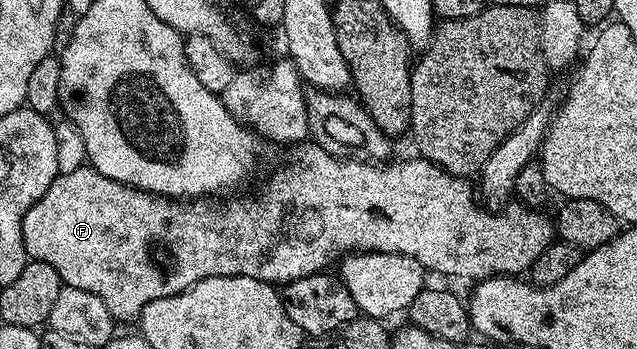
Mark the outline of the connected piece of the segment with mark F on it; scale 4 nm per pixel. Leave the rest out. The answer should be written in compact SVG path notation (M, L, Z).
M301 142L291 149L292 158L297 165L288 166L281 170L272 180L270 186L257 198L254 202L234 202L230 206L222 206L218 210L214 210L208 206L190 206L188 202L181 202L179 199L172 198L169 199L167 196L158 196L155 192L143 192L140 188L134 188L130 184L123 184L122 182L114 182L110 178L106 178L106 174L98 174L98 170L91 166L85 166L74 170L74 174L60 174L57 176L55 182L50 186L50 190L46 190L46 194L42 194L42 198L38 198L38 202L34 202L34 206L30 206L30 210L26 215L24 215L24 221L22 222L22 236L26 242L26 250L28 251L29 257L31 259L37 260L38 262L46 262L50 266L54 266L54 270L58 270L61 281L69 288L77 288L78 290L86 290L90 294L94 294L98 298L102 298L102 302L106 302L106 310L110 310L112 319L117 322L123 322L123 320L132 320L135 321L139 317L141 310L146 307L150 302L154 302L158 298L166 298L167 296L173 296L178 294L182 290L186 290L190 286L194 286L198 282L202 282L206 278L211 276L245 276L246 278L258 278L259 280L265 280L267 284L274 284L277 286L283 286L289 284L292 280L297 280L298 278L306 278L307 276L314 276L325 271L324 268L328 263L333 260L333 262L339 261L341 258L349 255L355 254L358 252L397 252L403 256L409 256L414 258L417 262L422 265L429 273L437 272L440 276L457 276L460 280L472 280L471 282L479 282L482 280L488 279L489 276L515 276L519 277L521 274L527 273L531 269L532 264L538 258L538 254L542 254L542 250L546 250L546 246L550 246L554 242L554 224L551 219L548 220L543 216L543 211L537 210L535 207L528 207L521 202L512 202L507 206L501 207L496 211L489 211L487 207L481 206L478 203L477 193L474 191L473 185L472 188L467 179L462 176L455 176L450 174L445 168L440 168L437 164L431 164L429 160L423 158L415 158L416 160L400 160L397 164L392 164L393 162L365 162L362 160L354 160L351 158L345 158L343 156L331 156L322 146L318 146L314 142Z

